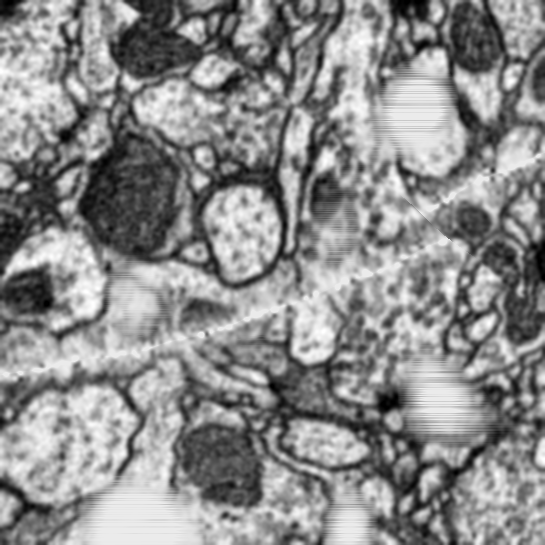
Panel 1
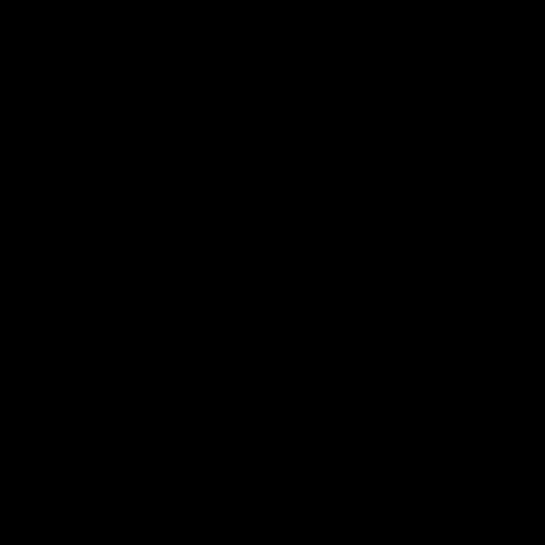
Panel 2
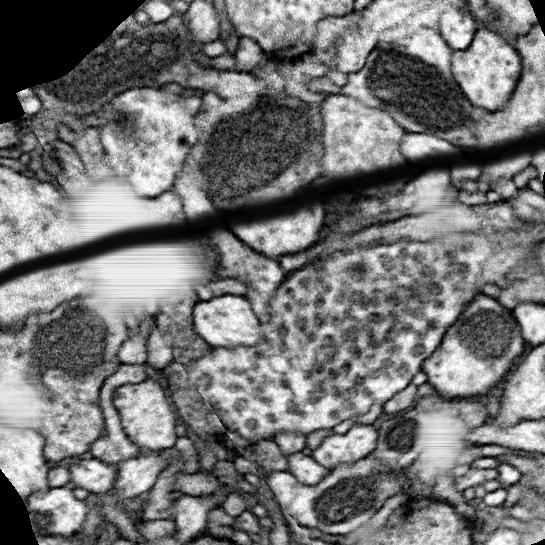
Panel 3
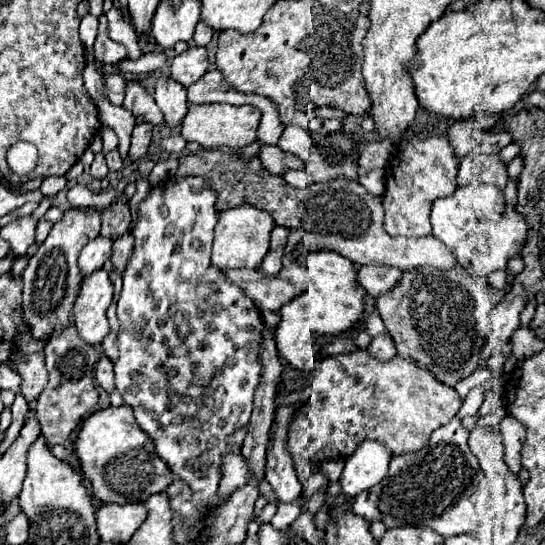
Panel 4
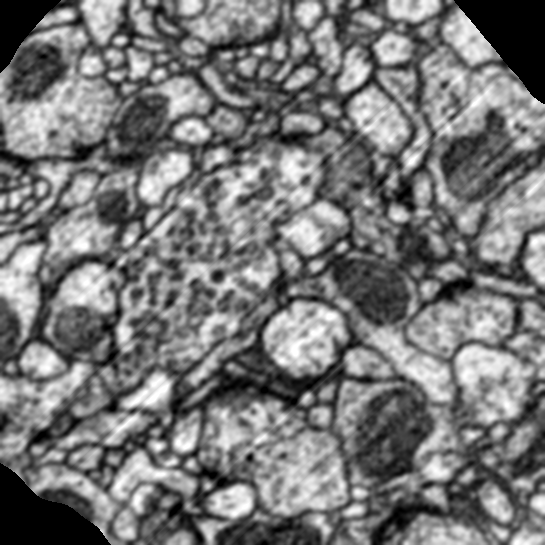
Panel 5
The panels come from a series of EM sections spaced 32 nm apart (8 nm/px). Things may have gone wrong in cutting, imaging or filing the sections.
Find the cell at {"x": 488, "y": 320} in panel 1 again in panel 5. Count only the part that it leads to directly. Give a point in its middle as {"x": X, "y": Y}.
{"x": 194, "y": 132}

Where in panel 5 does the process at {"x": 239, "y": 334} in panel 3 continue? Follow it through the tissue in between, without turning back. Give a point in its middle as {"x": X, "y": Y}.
{"x": 317, "y": 229}

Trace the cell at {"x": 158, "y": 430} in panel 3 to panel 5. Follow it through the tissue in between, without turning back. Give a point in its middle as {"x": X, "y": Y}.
{"x": 377, "y": 119}

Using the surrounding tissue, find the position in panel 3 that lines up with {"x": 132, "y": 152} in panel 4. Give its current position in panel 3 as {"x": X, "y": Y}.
{"x": 216, "y": 488}

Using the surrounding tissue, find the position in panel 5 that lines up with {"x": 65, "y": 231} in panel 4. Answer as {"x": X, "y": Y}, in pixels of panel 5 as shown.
{"x": 177, "y": 93}

